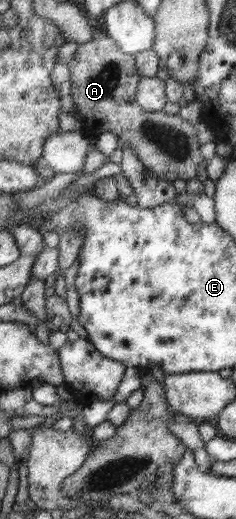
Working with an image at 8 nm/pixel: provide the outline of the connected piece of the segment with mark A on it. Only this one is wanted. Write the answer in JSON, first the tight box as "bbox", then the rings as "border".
{"bbox":[68,27,204,182],"border":[[[95,27],[93,40],[79,45],[68,65],[73,85],[70,112],[81,123],[83,132],[91,138],[102,132],[114,132],[119,138],[119,146],[133,148],[157,179],[173,182],[176,178],[185,181],[196,178],[197,168],[204,158],[195,128],[179,114],[147,112],[142,108],[136,98],[142,76],[135,55],[123,53],[107,32]]]}

